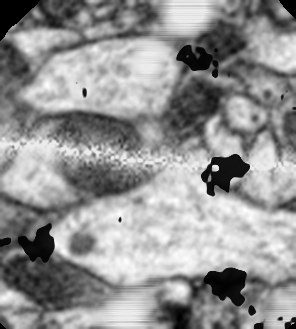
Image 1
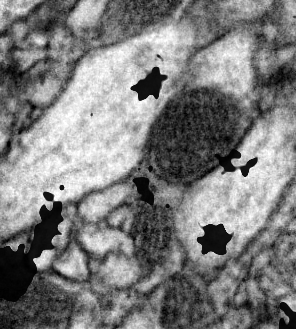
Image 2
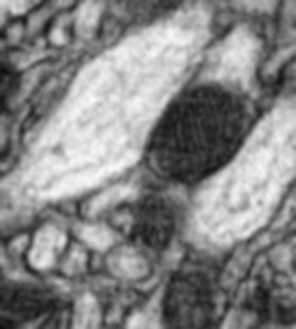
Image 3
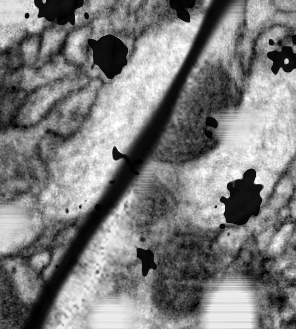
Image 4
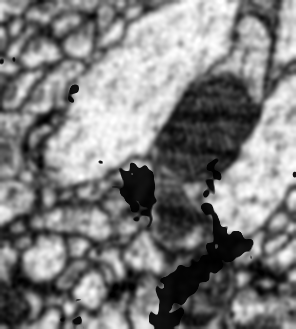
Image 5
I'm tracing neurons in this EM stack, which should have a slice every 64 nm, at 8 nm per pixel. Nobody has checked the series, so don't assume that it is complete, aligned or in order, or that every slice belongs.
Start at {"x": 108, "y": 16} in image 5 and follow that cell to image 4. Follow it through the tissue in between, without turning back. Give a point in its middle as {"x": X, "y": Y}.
{"x": 121, "y": 18}

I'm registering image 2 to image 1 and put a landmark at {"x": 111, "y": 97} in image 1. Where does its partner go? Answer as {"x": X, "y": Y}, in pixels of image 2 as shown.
{"x": 216, "y": 190}

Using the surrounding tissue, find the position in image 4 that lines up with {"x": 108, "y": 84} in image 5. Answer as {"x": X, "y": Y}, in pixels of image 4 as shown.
{"x": 130, "y": 105}

